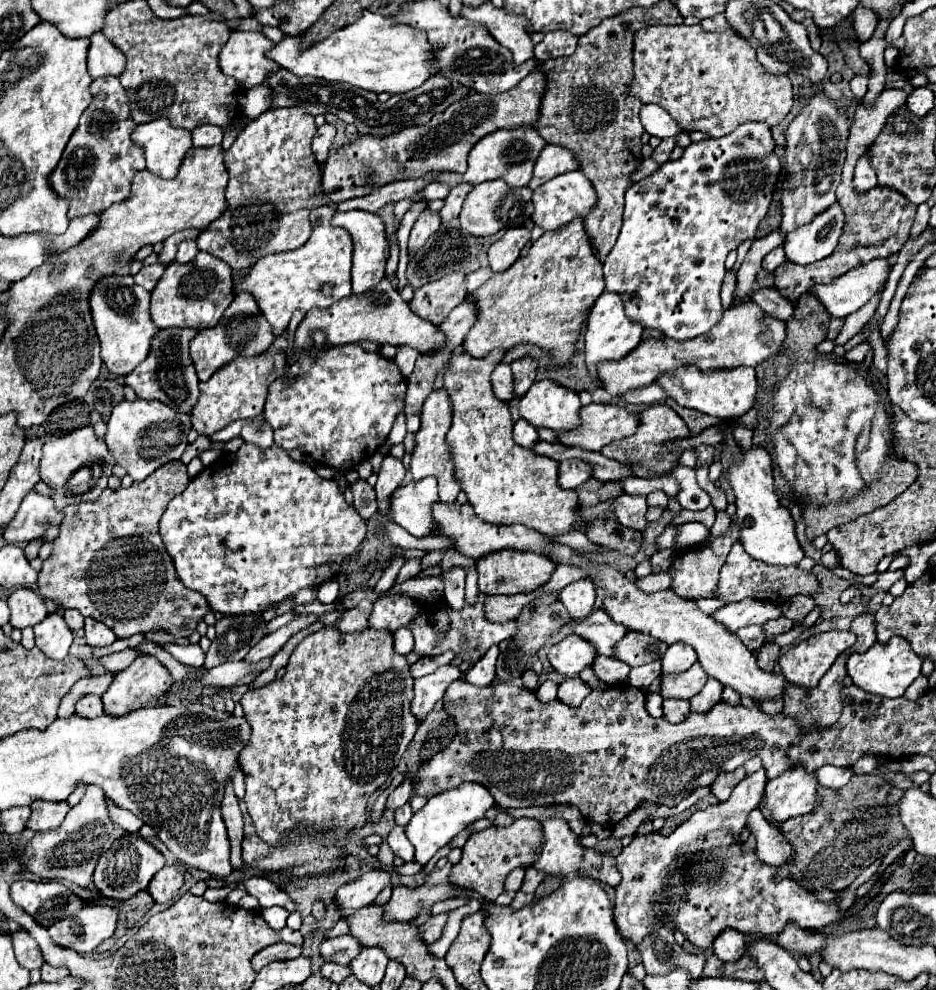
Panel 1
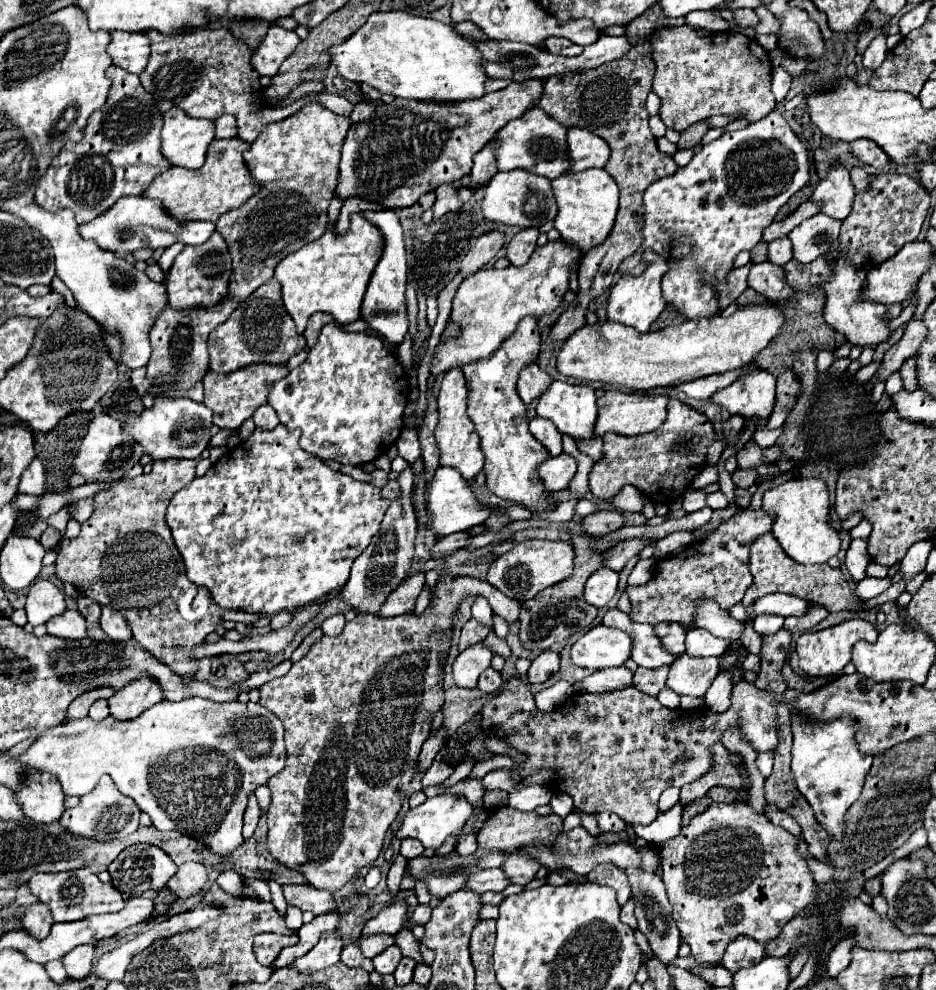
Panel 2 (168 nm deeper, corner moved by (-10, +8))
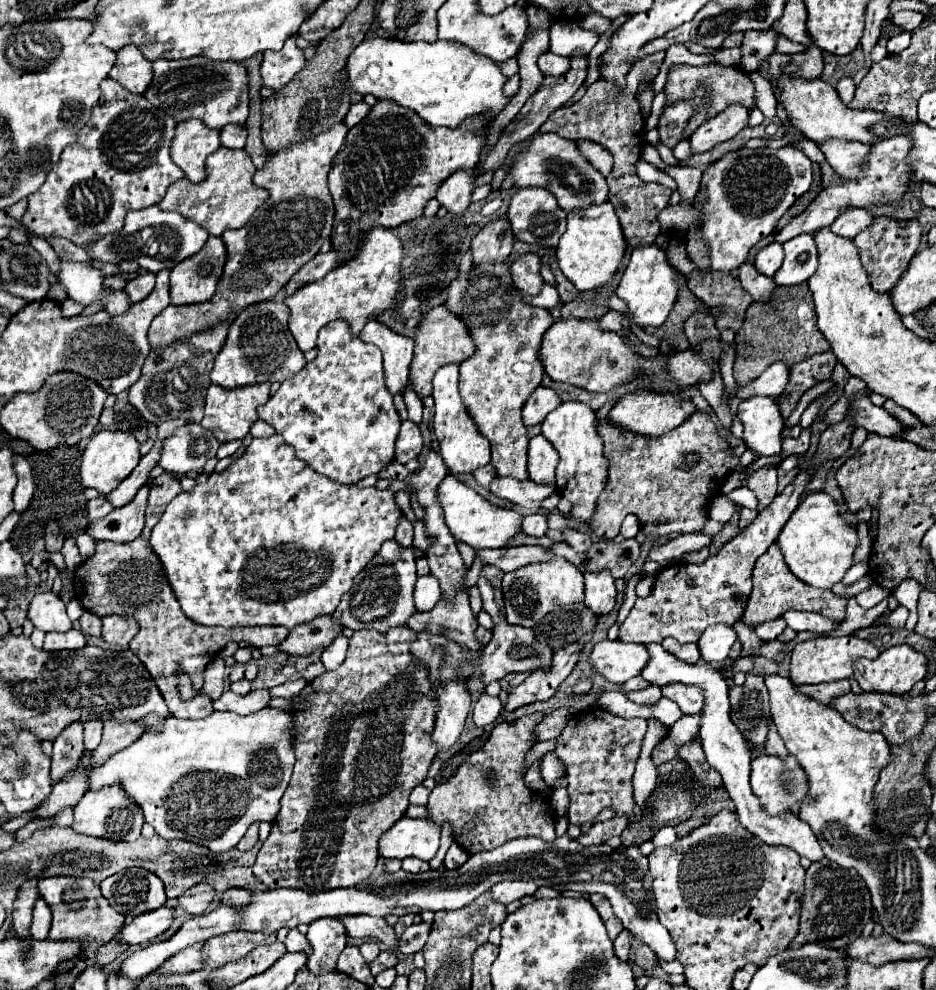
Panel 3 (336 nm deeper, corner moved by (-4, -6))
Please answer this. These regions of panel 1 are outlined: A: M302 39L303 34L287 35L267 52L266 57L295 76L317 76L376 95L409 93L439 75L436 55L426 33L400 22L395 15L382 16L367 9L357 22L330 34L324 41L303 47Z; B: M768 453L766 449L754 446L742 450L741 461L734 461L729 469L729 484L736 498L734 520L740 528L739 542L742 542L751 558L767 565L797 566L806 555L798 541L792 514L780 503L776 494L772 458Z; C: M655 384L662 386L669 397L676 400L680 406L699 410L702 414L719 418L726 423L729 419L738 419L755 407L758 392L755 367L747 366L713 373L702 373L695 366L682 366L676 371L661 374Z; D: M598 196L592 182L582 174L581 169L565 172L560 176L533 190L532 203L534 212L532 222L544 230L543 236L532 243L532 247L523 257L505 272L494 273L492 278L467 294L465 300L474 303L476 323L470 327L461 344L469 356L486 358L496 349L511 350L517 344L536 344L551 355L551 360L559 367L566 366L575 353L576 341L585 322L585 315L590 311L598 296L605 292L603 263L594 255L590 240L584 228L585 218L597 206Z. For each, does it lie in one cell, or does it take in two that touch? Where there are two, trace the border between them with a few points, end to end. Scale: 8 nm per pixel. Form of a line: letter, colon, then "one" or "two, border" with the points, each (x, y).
A: one
B: one
C: one
D: two, border (582, 221), (576, 217), (569, 224), (558, 230), (551, 230), (545, 233)

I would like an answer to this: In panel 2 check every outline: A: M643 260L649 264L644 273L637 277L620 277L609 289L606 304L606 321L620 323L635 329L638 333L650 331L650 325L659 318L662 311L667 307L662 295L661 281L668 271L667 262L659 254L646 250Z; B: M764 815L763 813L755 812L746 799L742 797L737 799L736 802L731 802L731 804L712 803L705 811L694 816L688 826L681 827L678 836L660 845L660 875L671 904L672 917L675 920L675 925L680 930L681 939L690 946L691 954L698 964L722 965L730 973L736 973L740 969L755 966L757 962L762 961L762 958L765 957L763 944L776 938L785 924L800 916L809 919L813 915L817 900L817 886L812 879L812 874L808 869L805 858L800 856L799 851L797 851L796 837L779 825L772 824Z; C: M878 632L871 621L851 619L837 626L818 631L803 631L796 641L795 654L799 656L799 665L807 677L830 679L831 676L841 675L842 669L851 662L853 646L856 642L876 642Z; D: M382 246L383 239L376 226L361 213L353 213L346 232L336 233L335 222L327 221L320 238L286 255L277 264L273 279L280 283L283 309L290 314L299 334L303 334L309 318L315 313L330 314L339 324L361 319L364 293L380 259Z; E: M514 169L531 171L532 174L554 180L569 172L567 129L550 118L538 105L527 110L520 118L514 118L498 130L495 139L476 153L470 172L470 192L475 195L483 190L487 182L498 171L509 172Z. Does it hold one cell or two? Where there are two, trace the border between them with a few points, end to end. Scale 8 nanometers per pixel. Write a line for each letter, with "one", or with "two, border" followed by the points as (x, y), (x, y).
A: one
B: two, border (762, 945), (753, 937), (739, 935), (724, 948), (720, 961), (721, 964)
C: one
D: one
E: two, border (493, 141), (492, 151), (498, 170)

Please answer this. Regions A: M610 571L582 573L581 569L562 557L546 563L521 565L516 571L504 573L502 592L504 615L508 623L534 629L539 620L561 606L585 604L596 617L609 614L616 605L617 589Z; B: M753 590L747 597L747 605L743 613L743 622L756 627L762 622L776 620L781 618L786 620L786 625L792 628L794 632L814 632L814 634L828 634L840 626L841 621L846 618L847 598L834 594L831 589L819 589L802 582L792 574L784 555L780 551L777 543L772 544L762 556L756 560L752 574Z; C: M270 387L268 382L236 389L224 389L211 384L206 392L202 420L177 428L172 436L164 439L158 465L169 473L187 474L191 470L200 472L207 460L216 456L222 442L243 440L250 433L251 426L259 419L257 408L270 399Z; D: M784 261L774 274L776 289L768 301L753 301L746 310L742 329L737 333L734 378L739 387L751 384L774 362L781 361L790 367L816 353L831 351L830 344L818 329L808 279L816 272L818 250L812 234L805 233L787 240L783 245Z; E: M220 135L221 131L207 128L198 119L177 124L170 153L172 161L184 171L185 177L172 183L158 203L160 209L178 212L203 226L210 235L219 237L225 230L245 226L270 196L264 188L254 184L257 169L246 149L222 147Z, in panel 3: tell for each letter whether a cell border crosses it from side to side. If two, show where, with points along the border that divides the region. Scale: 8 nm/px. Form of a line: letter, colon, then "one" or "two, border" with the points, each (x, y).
A: two, border (583, 573), (584, 588), (584, 603)
B: two, border (781, 617), (789, 609), (798, 609), (821, 613), (826, 617), (840, 621)
C: two, border (198, 423), (210, 432), (221, 442)
D: two, border (806, 283), (791, 285), (777, 285)
E: two, border (221, 147), (205, 160), (206, 177), (204, 179), (192, 182), (184, 177)

